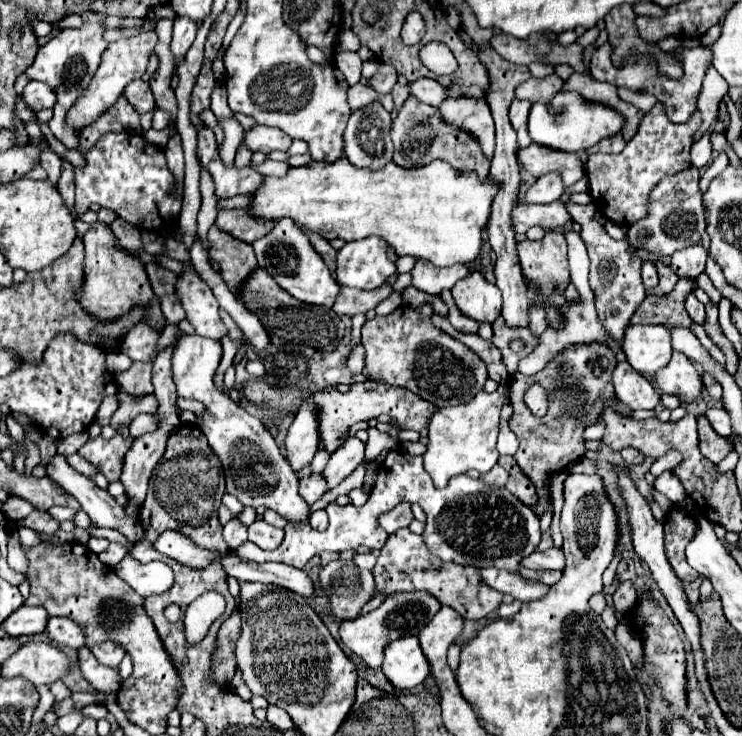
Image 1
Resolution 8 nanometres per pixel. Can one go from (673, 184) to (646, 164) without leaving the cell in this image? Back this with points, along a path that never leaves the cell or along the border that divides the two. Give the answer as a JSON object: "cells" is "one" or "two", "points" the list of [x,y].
{"cells":"two","points":[[628,228],[647,216],[648,196],[659,184],[659,181],[662,181],[664,176],[675,175],[675,173],[684,170],[689,165]]}

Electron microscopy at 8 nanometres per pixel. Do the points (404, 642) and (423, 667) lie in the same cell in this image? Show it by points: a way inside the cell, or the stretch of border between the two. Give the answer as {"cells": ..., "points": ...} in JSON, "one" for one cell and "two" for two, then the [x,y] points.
{"cells":"one","points":[[411,661],[421,663]]}

